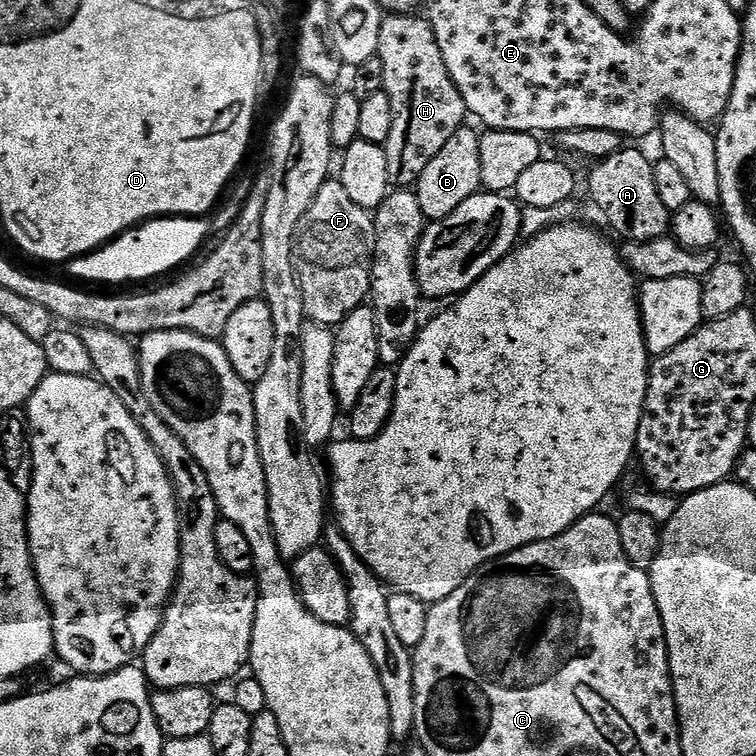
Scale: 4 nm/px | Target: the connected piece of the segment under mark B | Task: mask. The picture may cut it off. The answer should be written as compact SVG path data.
M471 126L459 128L454 134L454 138L450 138L450 142L446 142L446 146L442 146L442 150L438 150L438 154L434 154L434 162L430 162L430 166L426 166L426 170L422 170L420 180L414 186L414 191L418 198L418 206L422 206L425 221L441 220L454 214L454 210L458 210L458 206L462 206L462 202L466 202L466 198L475 196L477 192L481 191L480 137L481 133L475 132Z

